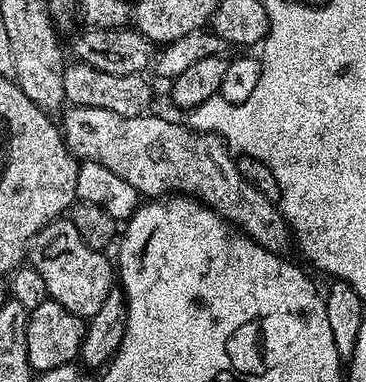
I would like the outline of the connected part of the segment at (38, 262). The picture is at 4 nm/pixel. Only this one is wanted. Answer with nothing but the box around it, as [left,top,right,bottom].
[28,217,116,321]

